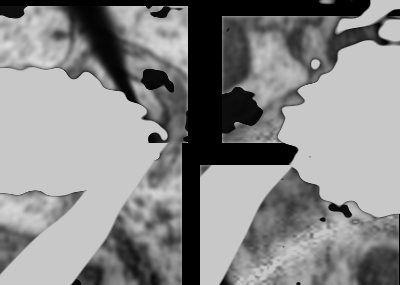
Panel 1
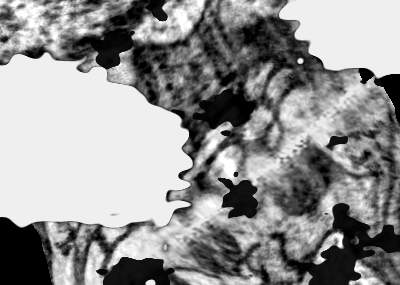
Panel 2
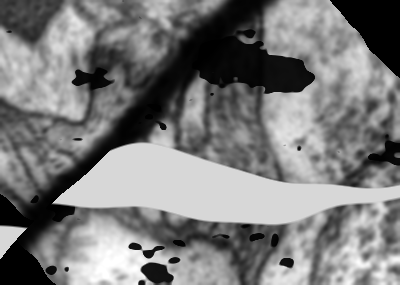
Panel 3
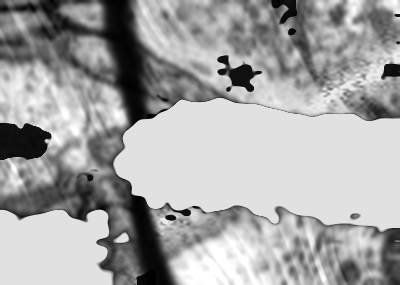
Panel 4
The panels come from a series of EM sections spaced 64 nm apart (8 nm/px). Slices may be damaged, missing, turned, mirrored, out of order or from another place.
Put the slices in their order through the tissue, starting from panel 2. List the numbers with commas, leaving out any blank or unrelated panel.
2, 1, 3, 4

